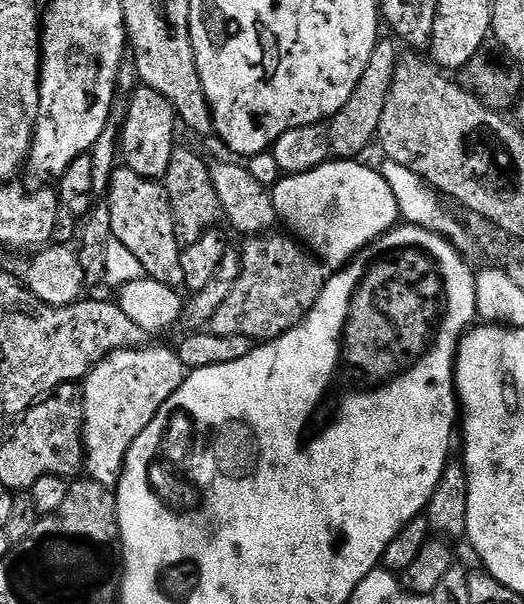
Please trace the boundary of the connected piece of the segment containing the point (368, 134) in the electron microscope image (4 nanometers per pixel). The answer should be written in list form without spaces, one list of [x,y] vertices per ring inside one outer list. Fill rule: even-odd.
[[[380,38],[373,49],[373,57],[369,57],[369,65],[365,65],[365,73],[361,81],[357,81],[357,89],[353,89],[353,97],[345,101],[345,105],[329,120],[331,133],[331,150],[340,160],[355,161],[367,146],[376,142],[381,125],[381,113],[385,109],[385,101],[389,101],[389,89],[393,85],[393,73],[399,64],[401,47],[394,38]]]

